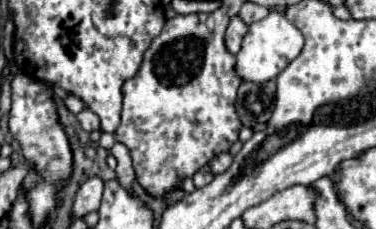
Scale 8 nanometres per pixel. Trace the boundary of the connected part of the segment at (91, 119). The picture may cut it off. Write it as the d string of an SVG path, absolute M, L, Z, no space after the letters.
M89 108L81 110L81 112L77 114L77 120L79 120L79 124L81 124L81 128L83 128L85 132L99 130L99 116L97 116L95 112L91 112Z

